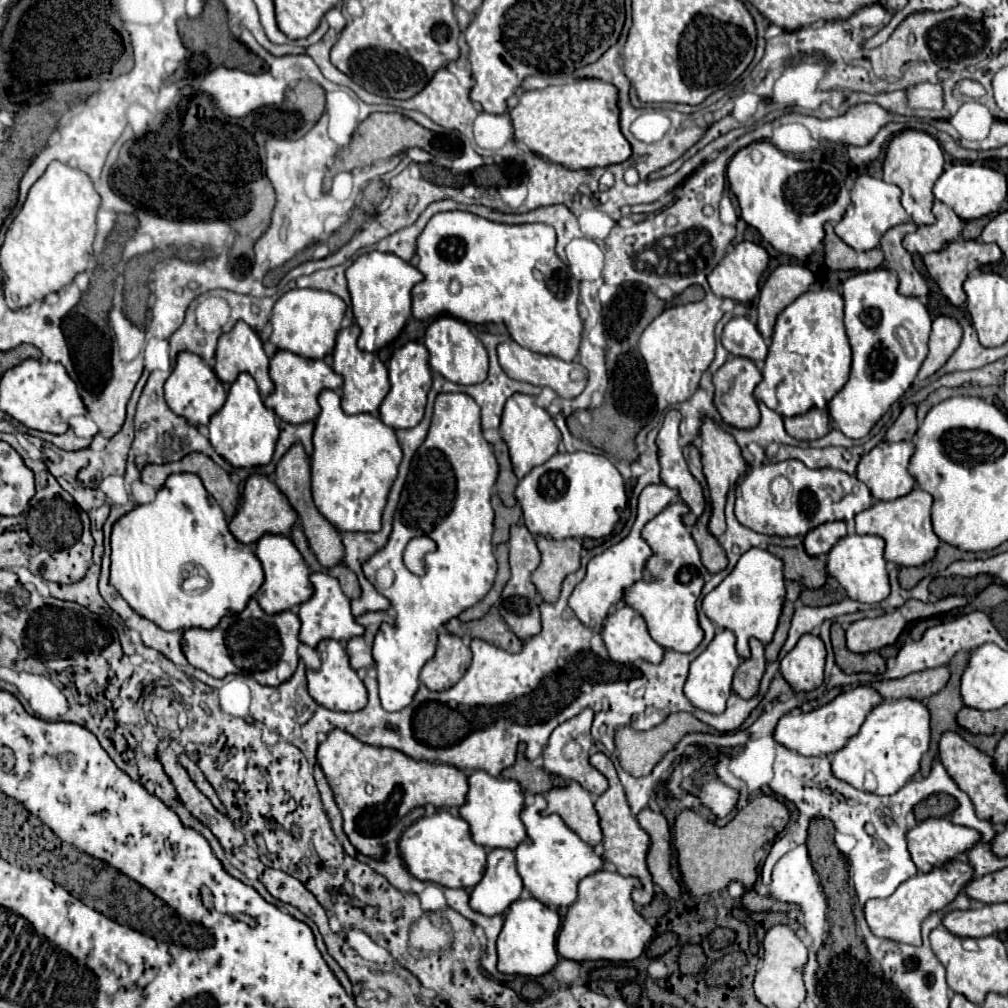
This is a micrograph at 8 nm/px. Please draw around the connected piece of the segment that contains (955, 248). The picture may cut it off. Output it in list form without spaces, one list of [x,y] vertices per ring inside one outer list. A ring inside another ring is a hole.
[[[957,240],[953,244],[949,244],[947,248],[939,250],[939,252],[931,252],[923,256],[923,262],[931,274],[931,278],[939,284],[941,292],[951,300],[951,304],[961,306],[965,302],[965,292],[963,292],[963,282],[967,278],[967,274],[983,264],[993,264],[1002,259],[1002,251],[997,244],[985,244],[979,240]]]

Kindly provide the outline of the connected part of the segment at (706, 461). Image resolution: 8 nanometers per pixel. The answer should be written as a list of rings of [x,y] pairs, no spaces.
[[[703,418],[701,422],[701,428],[699,428],[699,436],[701,436],[701,462],[703,462],[703,474],[707,478],[707,488],[709,488],[709,498],[711,498],[711,520],[709,520],[709,532],[721,540],[723,534],[725,534],[725,514],[723,514],[723,508],[725,508],[725,496],[729,492],[729,488],[733,484],[737,484],[743,476],[745,476],[745,470],[747,470],[747,462],[743,460],[741,456],[741,448],[737,446],[735,438],[725,432],[719,424],[715,424],[711,418]]]

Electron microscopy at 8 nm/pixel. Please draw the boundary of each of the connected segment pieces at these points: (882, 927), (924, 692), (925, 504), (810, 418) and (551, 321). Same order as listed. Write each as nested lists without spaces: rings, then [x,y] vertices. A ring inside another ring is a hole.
[[[949,860],[943,866],[933,868],[927,874],[915,874],[901,882],[899,888],[889,898],[873,898],[865,904],[865,920],[871,932],[879,938],[889,938],[895,942],[921,946],[921,922],[941,908],[945,908],[973,878],[973,868],[963,860]]]
[[[939,666],[933,670],[925,670],[925,672],[915,672],[909,674],[905,678],[897,678],[897,680],[877,680],[871,682],[869,686],[873,686],[881,698],[911,698],[911,700],[927,700],[929,696],[937,694],[949,680],[949,670],[947,666]]]
[[[913,488],[909,494],[891,500],[875,502],[871,508],[855,516],[857,534],[875,534],[885,540],[885,560],[895,562],[897,566],[921,566],[935,556],[941,540],[931,528],[931,504],[933,496],[921,488]]]
[[[811,408],[801,416],[785,418],[785,430],[797,440],[817,440],[831,430],[829,416],[819,408]]]
[[[453,210],[453,212],[439,212],[435,214],[429,224],[425,226],[423,234],[419,236],[417,240],[417,256],[421,258],[419,262],[419,270],[421,274],[425,276],[423,282],[419,282],[415,288],[413,288],[413,316],[417,320],[427,320],[427,318],[433,318],[433,316],[453,316],[453,318],[459,318],[463,322],[469,322],[469,324],[483,324],[483,322],[495,322],[495,324],[505,324],[511,338],[521,344],[523,348],[527,350],[533,350],[533,352],[539,352],[539,354],[551,354],[551,356],[557,356],[565,362],[571,362],[575,360],[577,352],[579,352],[579,344],[581,344],[581,332],[583,332],[583,320],[579,318],[579,312],[577,312],[577,306],[579,306],[579,282],[571,276],[569,272],[569,266],[563,264],[559,260],[559,256],[555,254],[555,232],[551,226],[547,224],[519,224],[519,226],[509,226],[509,224],[497,224],[497,222],[489,222],[481,216],[475,216],[471,212],[459,212],[459,210]]]

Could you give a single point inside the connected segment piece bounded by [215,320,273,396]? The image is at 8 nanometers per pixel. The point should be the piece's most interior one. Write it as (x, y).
(241, 350)

